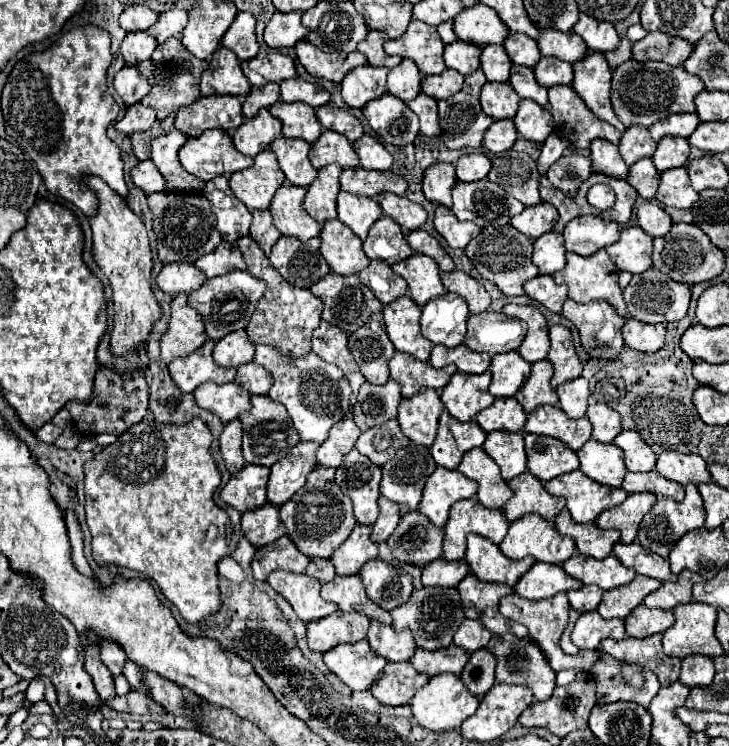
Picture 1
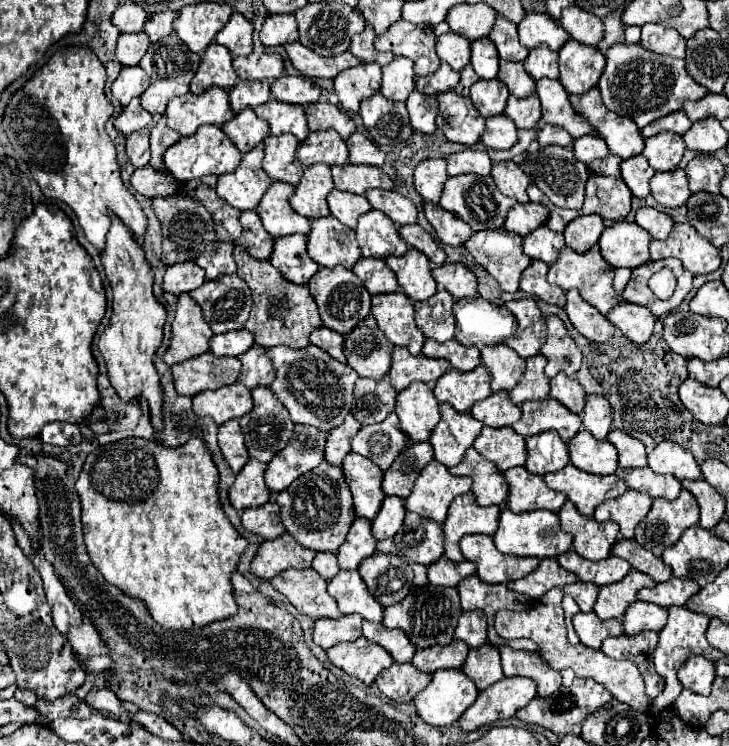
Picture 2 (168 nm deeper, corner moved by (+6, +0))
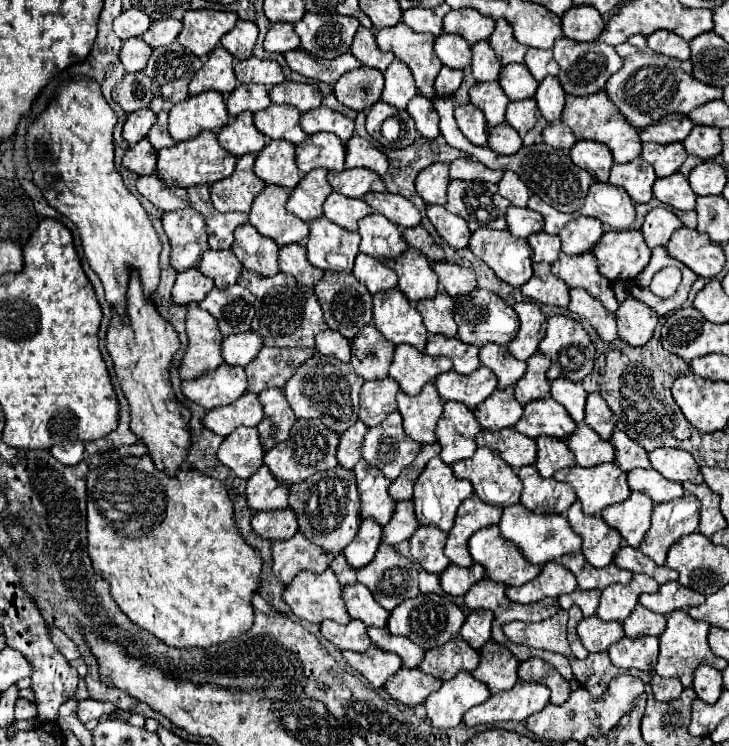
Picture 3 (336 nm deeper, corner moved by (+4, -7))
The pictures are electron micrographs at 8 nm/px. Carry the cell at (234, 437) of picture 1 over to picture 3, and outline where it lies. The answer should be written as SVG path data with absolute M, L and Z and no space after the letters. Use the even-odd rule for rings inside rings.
M256 427L234 429L218 449L218 459L242 479L248 479L264 465L262 457L264 447L260 443Z

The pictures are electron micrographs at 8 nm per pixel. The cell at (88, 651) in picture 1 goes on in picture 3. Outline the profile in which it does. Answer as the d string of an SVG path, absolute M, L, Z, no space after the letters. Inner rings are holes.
M84 699L84 701L78 703L76 715L86 725L90 719L100 719L102 715L112 713L112 711L116 711L114 703L100 703L100 701L94 701L94 699Z

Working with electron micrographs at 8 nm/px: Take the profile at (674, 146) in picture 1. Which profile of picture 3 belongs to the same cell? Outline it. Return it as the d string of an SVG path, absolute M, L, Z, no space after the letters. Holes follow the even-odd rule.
M642 143L642 157L650 165L654 165L658 177L666 177L680 169L680 165L686 161L688 153L682 143L672 143L672 145Z

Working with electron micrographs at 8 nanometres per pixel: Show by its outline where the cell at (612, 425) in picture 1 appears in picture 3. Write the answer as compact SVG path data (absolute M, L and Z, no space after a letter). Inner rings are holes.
M590 393L586 399L586 423L602 437L610 439L616 427L616 415L598 393Z

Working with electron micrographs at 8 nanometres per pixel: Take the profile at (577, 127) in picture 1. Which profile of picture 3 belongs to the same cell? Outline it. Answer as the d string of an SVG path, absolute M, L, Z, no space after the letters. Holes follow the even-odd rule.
M546 77L538 89L536 89L536 103L538 103L538 109L542 113L542 117L548 121L548 123L556 123L560 121L560 113L564 109L564 89L560 87L558 83L558 77Z

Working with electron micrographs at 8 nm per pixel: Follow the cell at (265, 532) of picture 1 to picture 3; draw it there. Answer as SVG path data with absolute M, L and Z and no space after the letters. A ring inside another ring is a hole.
M286 507L284 511L260 511L252 517L254 531L268 541L290 539L298 531L296 513Z

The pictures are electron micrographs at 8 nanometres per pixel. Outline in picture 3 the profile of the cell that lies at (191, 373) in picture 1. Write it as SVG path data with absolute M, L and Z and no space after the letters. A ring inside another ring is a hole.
M222 363L214 375L182 381L182 391L188 399L200 403L208 411L214 407L230 405L246 391L246 371L244 367Z

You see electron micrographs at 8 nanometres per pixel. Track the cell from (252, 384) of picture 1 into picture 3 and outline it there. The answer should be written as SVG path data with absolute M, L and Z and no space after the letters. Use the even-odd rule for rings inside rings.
M262 347L256 359L246 365L248 391L260 393L262 389L268 389L268 387L284 387L286 381L312 355L314 355L314 349Z

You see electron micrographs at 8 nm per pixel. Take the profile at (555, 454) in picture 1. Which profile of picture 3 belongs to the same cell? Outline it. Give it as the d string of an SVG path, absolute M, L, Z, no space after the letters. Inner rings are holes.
M540 435L536 439L536 443L538 443L536 467L542 477L552 477L558 469L574 465L574 455L568 449L566 441L556 439L556 437L548 437L548 435Z

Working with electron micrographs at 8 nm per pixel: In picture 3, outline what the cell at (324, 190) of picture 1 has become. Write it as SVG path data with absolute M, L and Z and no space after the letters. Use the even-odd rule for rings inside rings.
M312 169L310 173L306 173L298 187L292 189L286 209L300 217L302 221L312 221L322 217L322 203L326 201L326 197L332 193L332 187L326 181L326 169Z

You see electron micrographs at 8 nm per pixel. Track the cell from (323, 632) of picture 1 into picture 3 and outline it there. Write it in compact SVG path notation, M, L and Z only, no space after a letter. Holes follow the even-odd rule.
M322 621L320 623L320 631L340 651L352 649L352 651L362 653L372 643L368 633L366 633L366 625L360 623L360 621L350 621L348 625L338 625L336 621Z

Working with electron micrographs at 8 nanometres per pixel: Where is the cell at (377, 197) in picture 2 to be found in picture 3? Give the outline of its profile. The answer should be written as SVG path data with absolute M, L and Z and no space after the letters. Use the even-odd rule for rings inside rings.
M368 193L364 201L380 215L388 217L398 227L416 227L420 225L420 213L412 201L394 193Z

